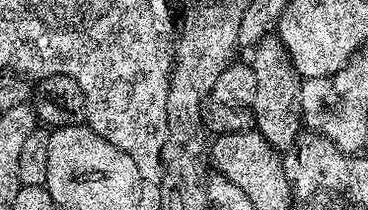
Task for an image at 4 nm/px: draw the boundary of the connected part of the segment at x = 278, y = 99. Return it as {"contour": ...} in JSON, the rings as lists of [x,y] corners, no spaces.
{"contour":[[[272,35],[261,39],[253,50],[255,58],[250,65],[257,75],[257,95],[251,104],[251,109],[255,114],[254,128],[272,149],[290,151],[301,136],[301,118],[296,108],[301,78],[291,65],[291,60],[278,36]]]}

